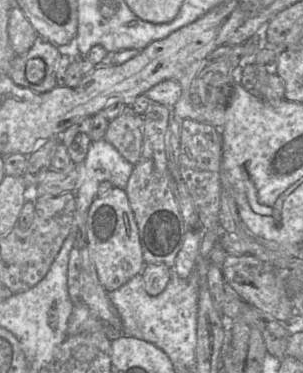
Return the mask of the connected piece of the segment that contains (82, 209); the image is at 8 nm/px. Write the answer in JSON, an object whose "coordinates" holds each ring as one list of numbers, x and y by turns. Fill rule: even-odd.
{"coordinates":[[104,138,91,142,85,160,79,165,79,177,74,196,75,214,88,217,89,208,97,197,98,186,109,181,114,187,125,190,133,165]]}

